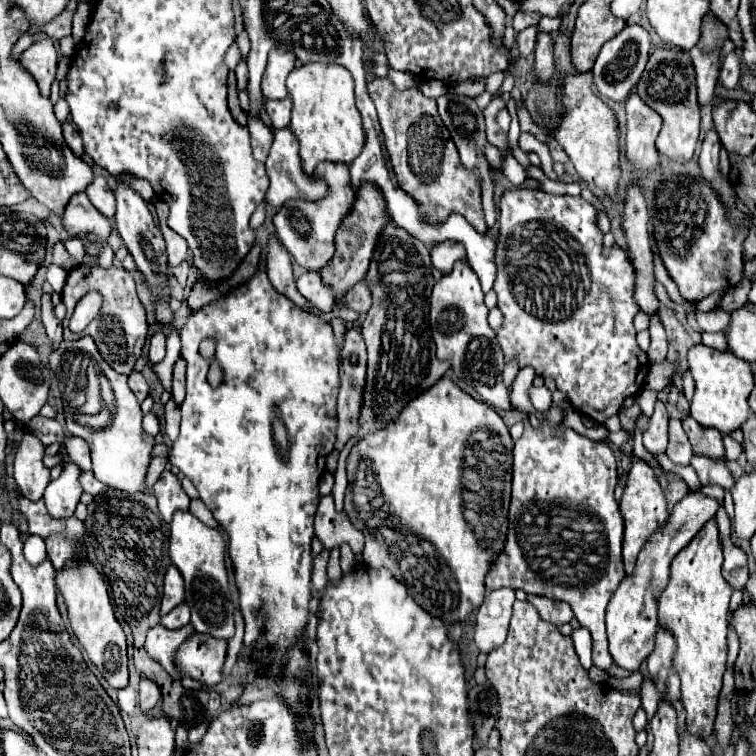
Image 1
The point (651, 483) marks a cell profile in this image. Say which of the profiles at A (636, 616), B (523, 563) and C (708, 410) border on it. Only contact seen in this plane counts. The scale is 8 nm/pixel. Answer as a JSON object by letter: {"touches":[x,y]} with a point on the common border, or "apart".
{"A":{"touches":[645,542]},"B":{"touches":[622,538]},"C":"apart"}

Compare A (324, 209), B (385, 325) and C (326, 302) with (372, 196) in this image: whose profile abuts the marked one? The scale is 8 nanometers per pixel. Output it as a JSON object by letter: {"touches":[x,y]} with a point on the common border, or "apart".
{"A":{"touches":[336,231]},"B":{"touches":[375,248]},"C":{"touches":[328,284]}}

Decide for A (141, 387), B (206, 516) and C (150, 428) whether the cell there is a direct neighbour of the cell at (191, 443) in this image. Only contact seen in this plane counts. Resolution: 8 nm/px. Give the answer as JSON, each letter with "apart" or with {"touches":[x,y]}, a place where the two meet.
{"A":"apart","B":{"touches":[209,511]},"C":"apart"}

